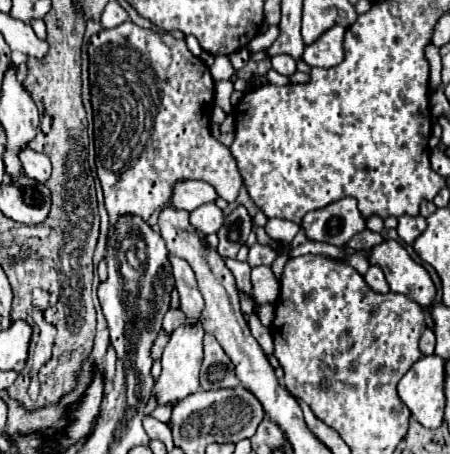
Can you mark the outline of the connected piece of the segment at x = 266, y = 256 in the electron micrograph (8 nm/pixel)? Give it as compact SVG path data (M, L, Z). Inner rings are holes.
M256 242L256 244L250 248L248 264L250 264L250 268L256 268L256 266L260 266L260 264L270 266L270 264L276 260L276 256L278 256L278 252L276 252L272 246L262 246L262 244Z

